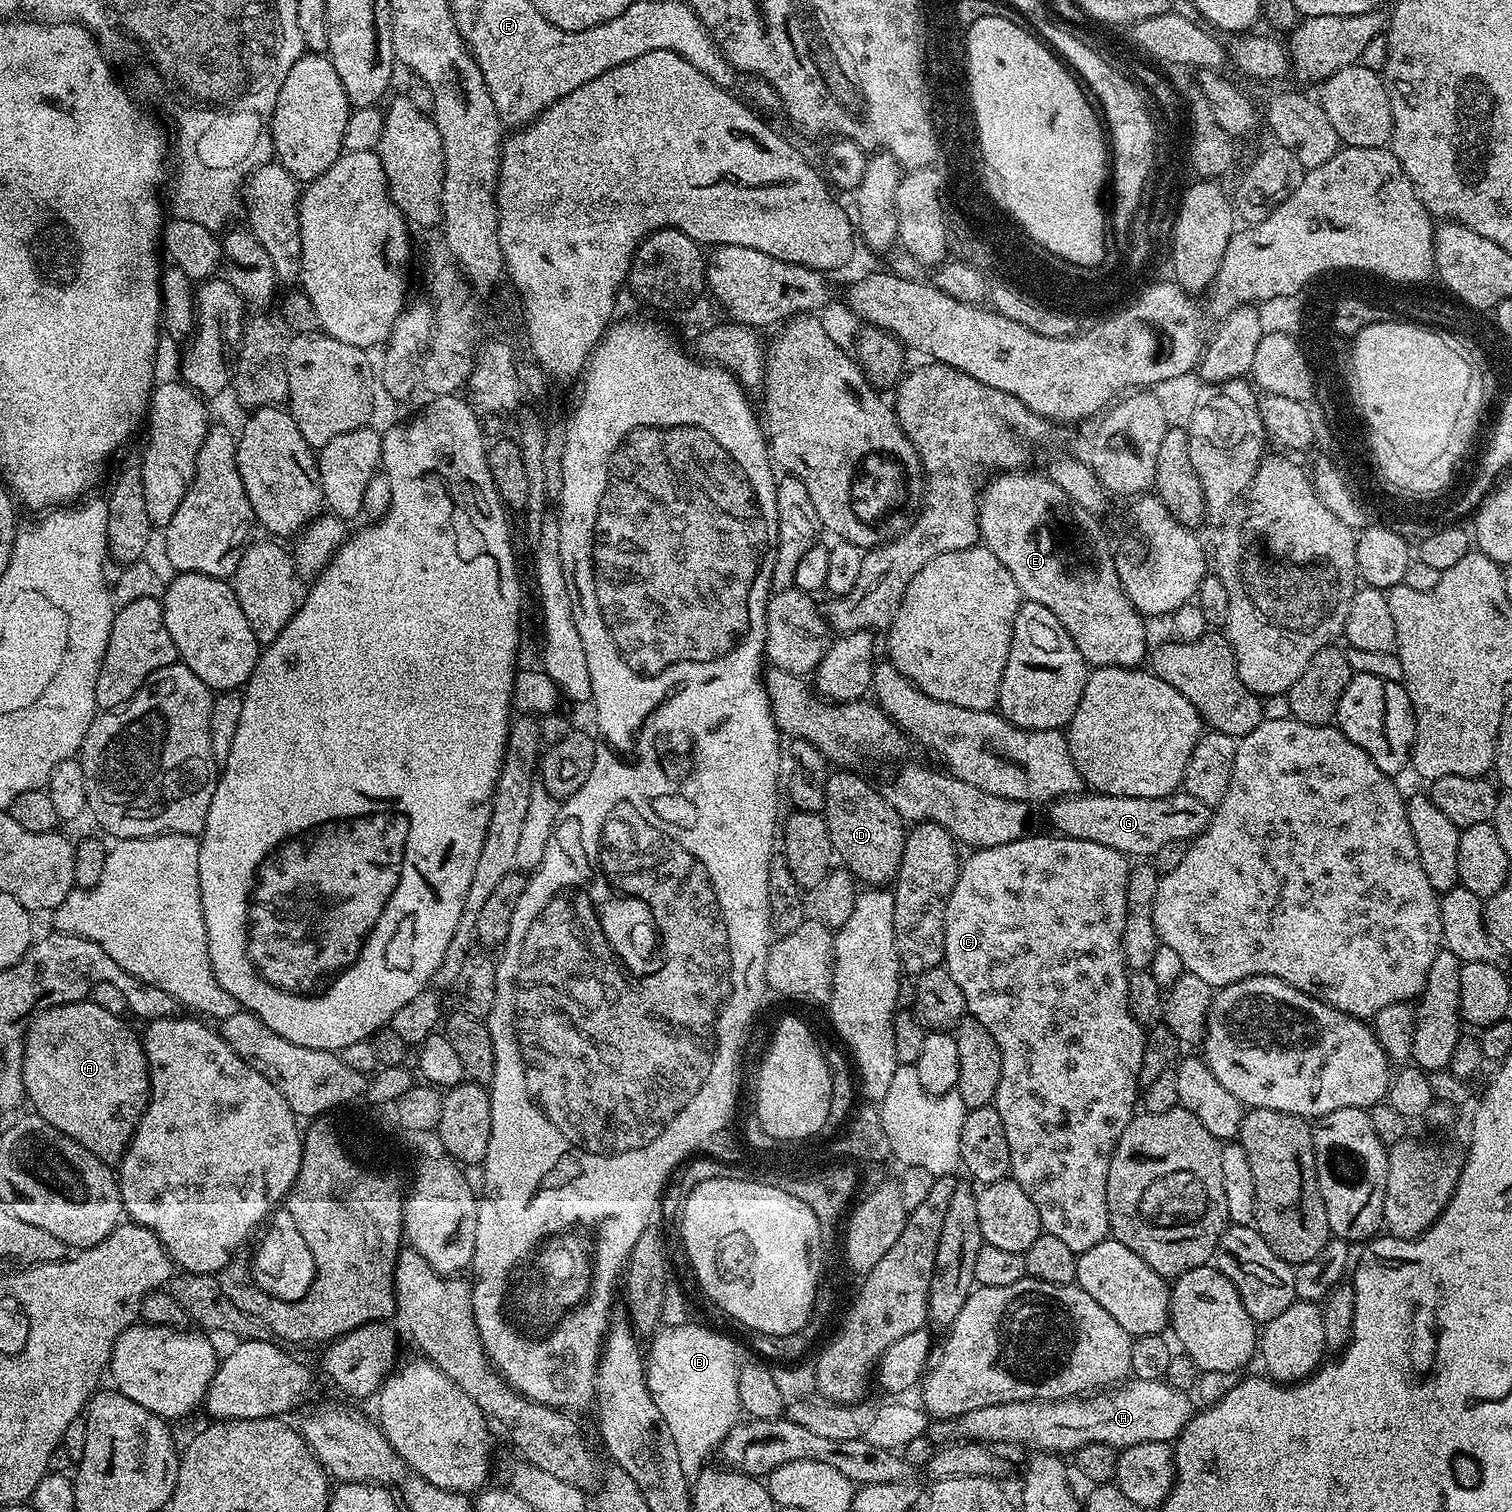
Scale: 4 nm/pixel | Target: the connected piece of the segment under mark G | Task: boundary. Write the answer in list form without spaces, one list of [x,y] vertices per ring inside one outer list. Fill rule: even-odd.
[[[1183,790],[1152,799],[1093,791],[1091,794],[1062,796],[1051,801],[1047,808],[1048,820],[1059,835],[1098,842],[1130,858],[1150,858],[1148,856],[1154,853],[1161,853],[1167,842],[1196,839],[1208,829],[1213,813],[1211,805]]]

